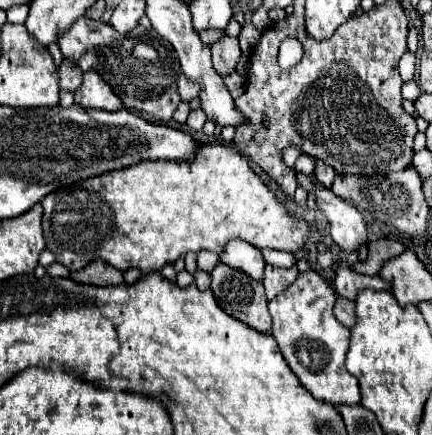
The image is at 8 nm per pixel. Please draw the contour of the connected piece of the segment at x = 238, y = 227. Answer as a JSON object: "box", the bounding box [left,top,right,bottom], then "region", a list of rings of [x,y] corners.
{"box":[41,145,309,273],"region":[[[203,145],[197,147],[197,155],[193,157],[193,161],[141,161],[133,167],[127,169],[117,169],[117,171],[109,171],[91,179],[83,181],[85,185],[81,187],[83,195],[47,195],[43,197],[41,205],[43,205],[43,235],[47,241],[47,249],[55,253],[57,263],[65,265],[69,271],[79,271],[83,267],[87,267],[91,261],[95,259],[103,259],[105,263],[113,265],[119,271],[127,271],[129,267],[137,267],[143,273],[151,273],[151,271],[159,271],[165,263],[173,263],[177,257],[185,255],[187,251],[199,251],[199,249],[209,249],[219,253],[221,247],[229,241],[229,239],[243,239],[259,249],[269,247],[269,249],[281,249],[281,251],[297,251],[305,239],[309,237],[309,225],[303,219],[293,219],[289,217],[289,213],[285,211],[285,207],[271,195],[269,187],[251,171],[249,163],[245,157],[239,155],[239,151],[223,147],[223,145]]]}

